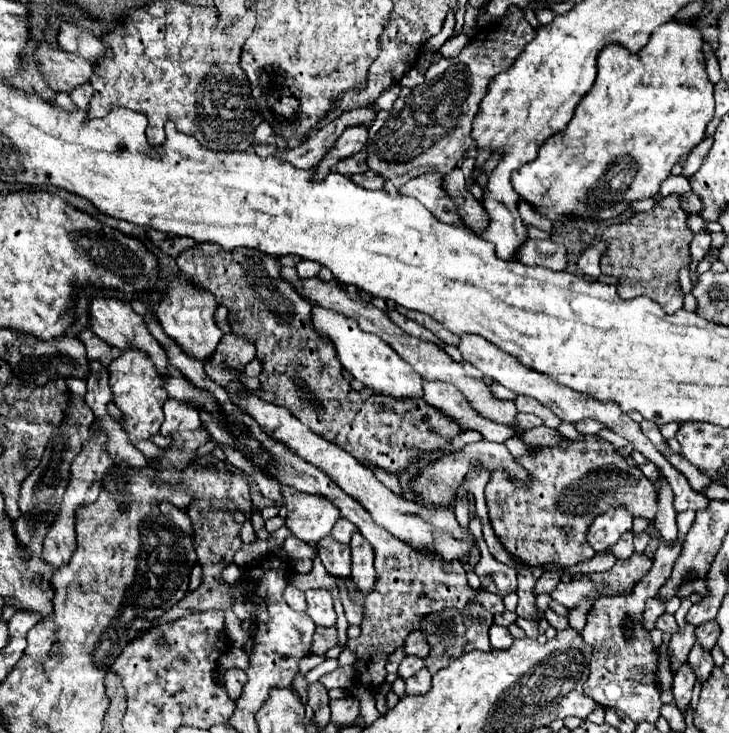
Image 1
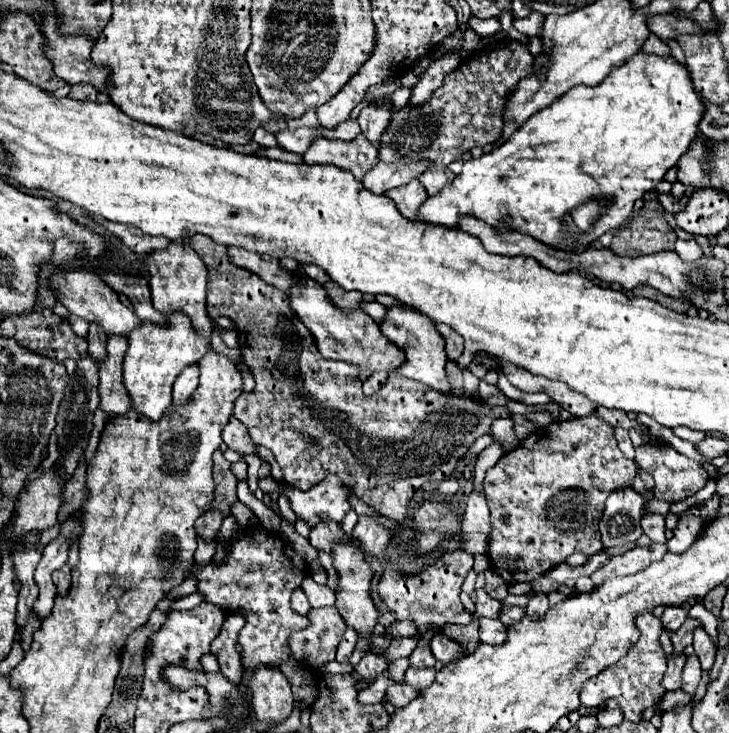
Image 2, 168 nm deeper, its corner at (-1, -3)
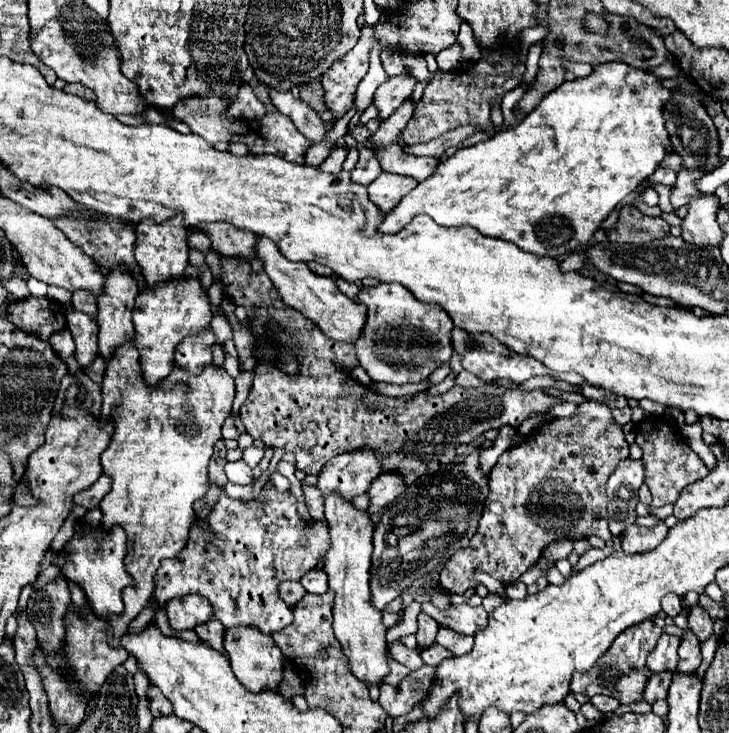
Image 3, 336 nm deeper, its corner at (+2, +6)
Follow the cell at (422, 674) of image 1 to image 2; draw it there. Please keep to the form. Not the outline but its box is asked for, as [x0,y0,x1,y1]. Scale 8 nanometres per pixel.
[405,668,435,692]

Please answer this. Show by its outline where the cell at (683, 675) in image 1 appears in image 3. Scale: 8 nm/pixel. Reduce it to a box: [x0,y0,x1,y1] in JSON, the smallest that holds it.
[678,629,702,673]

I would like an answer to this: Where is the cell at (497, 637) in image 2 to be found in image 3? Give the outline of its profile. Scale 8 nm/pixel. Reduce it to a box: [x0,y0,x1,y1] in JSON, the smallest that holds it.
[422,603,488,635]

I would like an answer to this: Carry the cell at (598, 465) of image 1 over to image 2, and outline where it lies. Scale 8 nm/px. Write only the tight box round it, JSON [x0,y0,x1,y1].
[485,418,637,582]

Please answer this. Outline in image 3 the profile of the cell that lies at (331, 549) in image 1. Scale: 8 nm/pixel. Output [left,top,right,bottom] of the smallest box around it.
[302,485,324,519]

